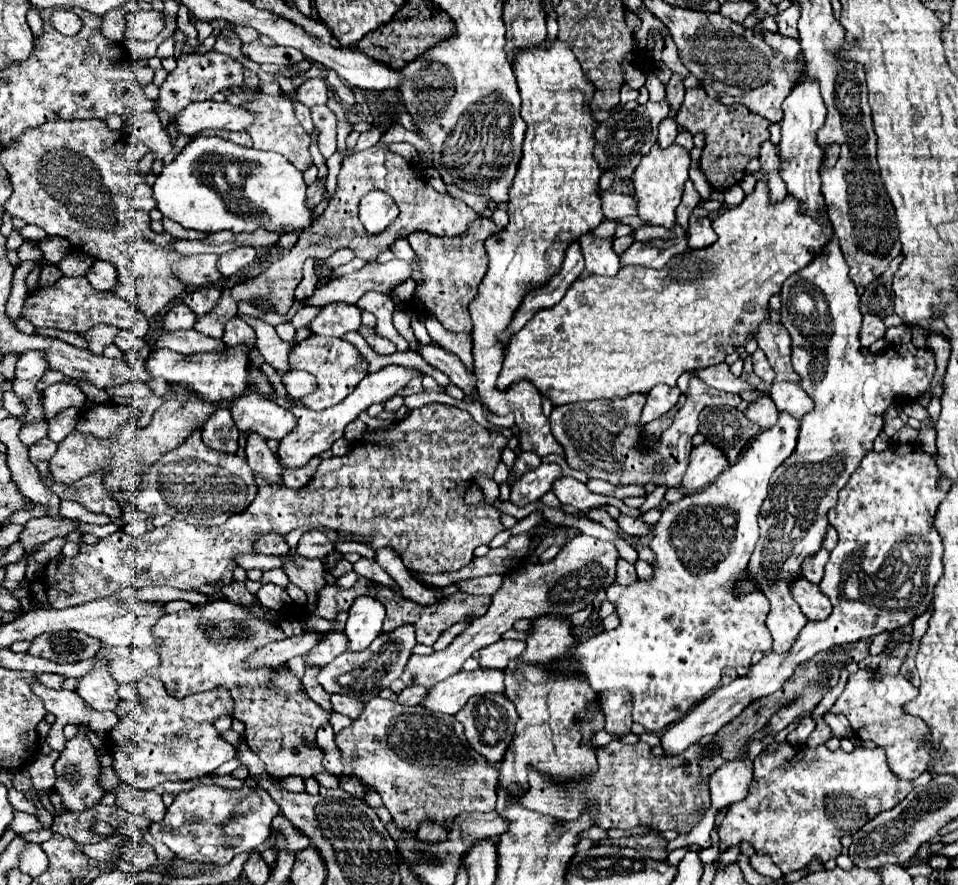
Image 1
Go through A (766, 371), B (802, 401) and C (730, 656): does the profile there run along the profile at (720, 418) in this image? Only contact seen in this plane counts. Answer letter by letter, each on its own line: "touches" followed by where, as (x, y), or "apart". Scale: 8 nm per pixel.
A: apart
B: apart
C: touches (745, 447)

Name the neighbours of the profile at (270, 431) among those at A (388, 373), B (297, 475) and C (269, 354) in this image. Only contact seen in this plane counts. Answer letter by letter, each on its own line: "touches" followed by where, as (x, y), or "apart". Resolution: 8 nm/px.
A: touches (293, 427)
B: apart
C: apart

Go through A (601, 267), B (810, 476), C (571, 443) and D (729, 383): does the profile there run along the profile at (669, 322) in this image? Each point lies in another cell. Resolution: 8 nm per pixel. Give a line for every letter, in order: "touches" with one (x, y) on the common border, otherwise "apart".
A: touches (605, 275)
B: touches (786, 279)
C: touches (601, 398)
D: touches (710, 365)

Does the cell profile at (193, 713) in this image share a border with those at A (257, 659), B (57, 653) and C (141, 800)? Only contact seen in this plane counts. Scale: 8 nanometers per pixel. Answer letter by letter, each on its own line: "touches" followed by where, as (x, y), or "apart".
A: apart
B: apart
C: touches (134, 786)

